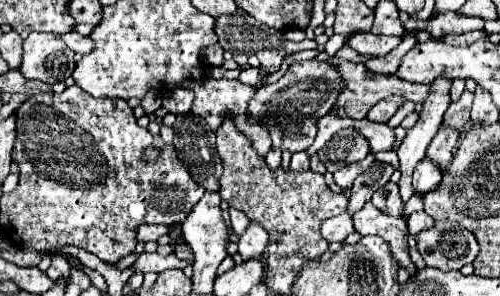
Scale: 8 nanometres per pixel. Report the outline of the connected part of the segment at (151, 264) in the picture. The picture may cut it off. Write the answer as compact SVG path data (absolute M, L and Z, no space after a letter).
M142 253L136 263L134 263L130 269L134 273L145 274L148 271L165 271L166 269L184 269L186 265L193 265L194 261L186 261L178 259L174 253L168 256L161 256L158 253Z

